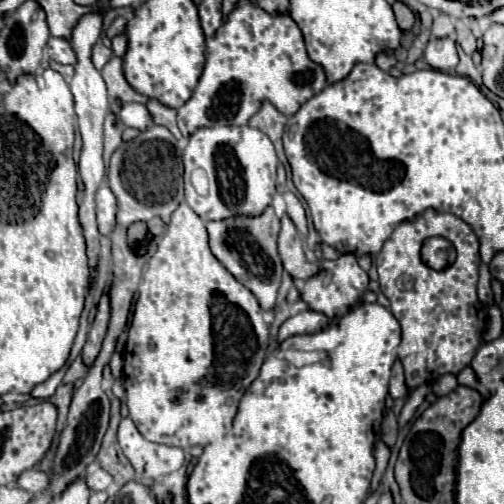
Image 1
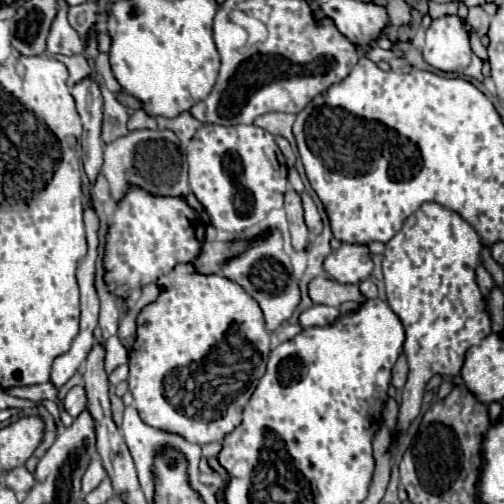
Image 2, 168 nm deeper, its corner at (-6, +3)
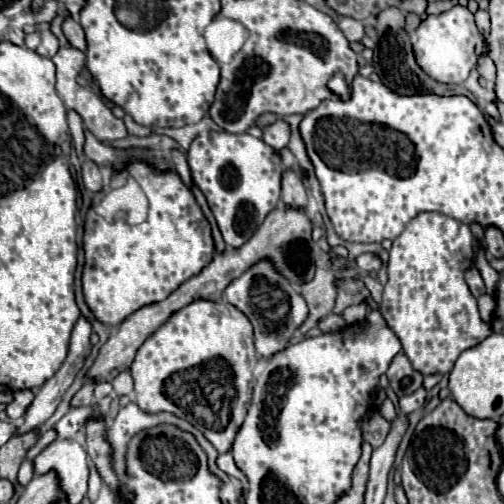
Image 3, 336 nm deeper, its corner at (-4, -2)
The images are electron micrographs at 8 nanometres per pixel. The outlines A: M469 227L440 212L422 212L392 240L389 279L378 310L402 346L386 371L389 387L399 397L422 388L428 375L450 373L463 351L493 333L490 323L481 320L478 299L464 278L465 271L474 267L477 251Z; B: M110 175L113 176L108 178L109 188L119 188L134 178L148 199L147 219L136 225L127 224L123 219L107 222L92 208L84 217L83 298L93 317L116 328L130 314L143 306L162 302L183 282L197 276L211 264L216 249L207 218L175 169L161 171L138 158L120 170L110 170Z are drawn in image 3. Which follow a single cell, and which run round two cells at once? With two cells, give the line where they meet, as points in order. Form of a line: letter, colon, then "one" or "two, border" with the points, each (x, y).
A: two, border (402, 350), (411, 365), (423, 377)
B: one

